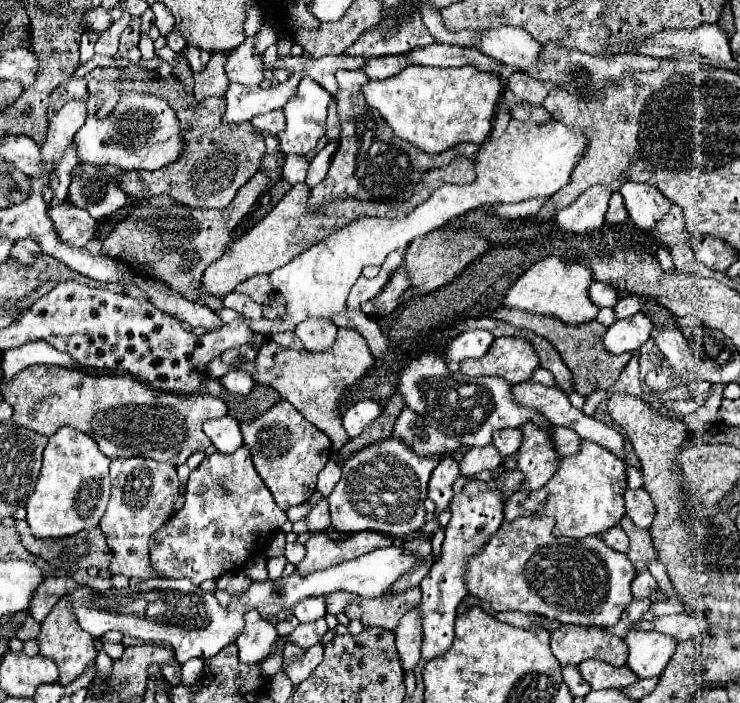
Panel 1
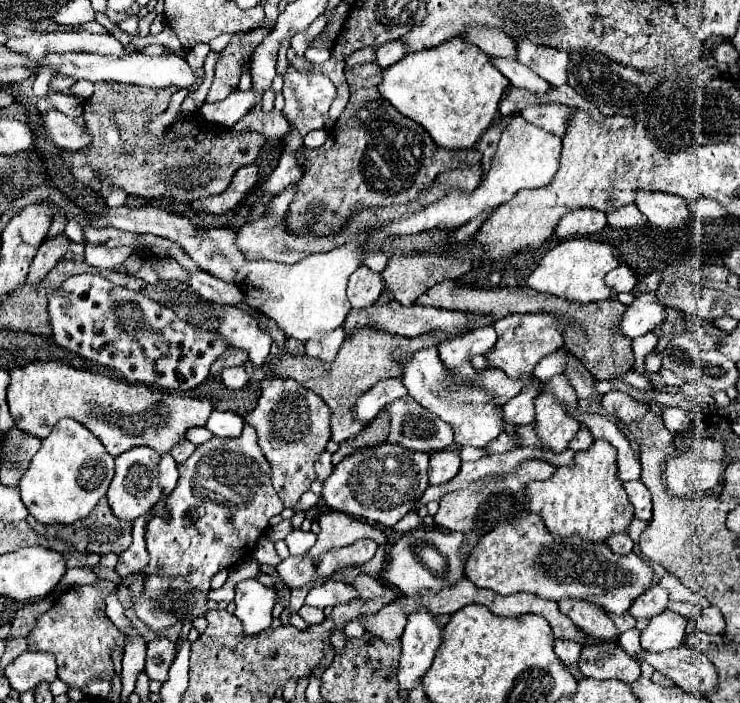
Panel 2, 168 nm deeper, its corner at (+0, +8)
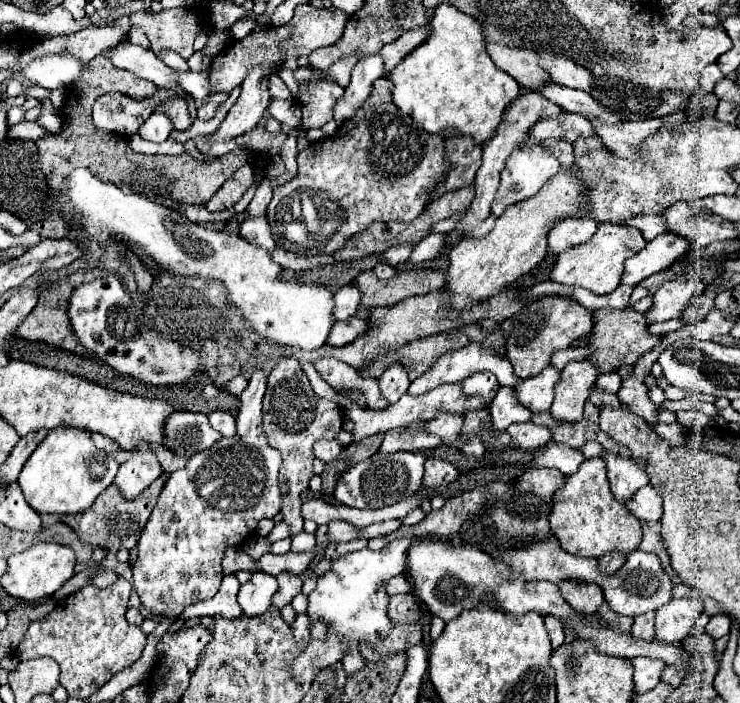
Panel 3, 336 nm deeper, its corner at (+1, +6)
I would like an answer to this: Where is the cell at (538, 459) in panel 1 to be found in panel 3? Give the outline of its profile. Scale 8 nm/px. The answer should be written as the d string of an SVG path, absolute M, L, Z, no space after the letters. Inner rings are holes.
M588 360L570 362L556 382L554 404L550 414L560 424L576 424L582 420L582 406L588 400L588 392L596 382L598 370Z

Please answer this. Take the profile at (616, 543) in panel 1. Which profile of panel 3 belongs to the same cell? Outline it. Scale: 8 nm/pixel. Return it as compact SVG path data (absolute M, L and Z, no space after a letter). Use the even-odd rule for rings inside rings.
M608 552L608 554L604 554L598 560L598 564L600 564L600 570L604 574L612 574L612 572L616 572L624 564L624 560L626 560L624 554L620 554L620 552Z

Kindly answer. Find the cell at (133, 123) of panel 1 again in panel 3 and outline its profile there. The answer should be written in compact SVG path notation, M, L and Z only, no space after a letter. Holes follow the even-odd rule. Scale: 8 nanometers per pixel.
M28 120L28 122L20 122L16 126L12 126L8 130L10 138L20 138L20 140L32 140L36 142L38 138L46 138L48 130L44 126L40 126L38 120Z

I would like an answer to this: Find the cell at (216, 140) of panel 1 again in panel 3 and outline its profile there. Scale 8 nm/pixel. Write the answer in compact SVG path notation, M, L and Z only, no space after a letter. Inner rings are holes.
M102 54L90 60L90 74L86 74L82 82L74 82L74 86L70 86L66 92L66 102L62 108L66 124L58 134L50 134L48 138L36 142L42 170L48 176L48 184L54 194L62 192L62 184L66 182L70 172L74 172L76 168L88 168L92 176L96 176L102 182L112 182L116 186L126 184L134 192L146 196L156 194L176 202L204 204L240 166L248 162L248 148L236 148L234 152L228 152L220 158L206 158L206 162L198 162L187 153L180 156L147 156L134 152L130 144L124 142L124 136L112 138L110 132L103 132L92 124L92 104L96 102L96 98L112 92L120 92L134 100L144 100L150 98L152 92L156 92L156 86L148 80L136 78L126 70L114 68L110 60Z

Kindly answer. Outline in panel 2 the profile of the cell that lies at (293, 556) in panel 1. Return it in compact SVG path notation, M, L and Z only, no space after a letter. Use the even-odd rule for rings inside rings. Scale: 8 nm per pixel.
M293 530L285 538L291 554L299 554L299 556L305 554L315 544L315 540L317 540L317 536L313 532L303 532L303 530Z

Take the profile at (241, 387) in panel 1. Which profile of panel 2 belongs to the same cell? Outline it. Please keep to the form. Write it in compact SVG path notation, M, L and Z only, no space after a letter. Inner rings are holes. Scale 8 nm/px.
M225 368L225 370L223 370L223 374L221 374L221 378L223 378L225 386L227 386L227 388L231 388L231 390L243 388L243 386L247 384L247 380L249 380L249 376L247 376L245 368Z

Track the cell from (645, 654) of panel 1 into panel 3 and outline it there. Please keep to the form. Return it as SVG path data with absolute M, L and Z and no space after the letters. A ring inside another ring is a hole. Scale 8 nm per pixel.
M700 598L670 600L666 606L658 608L656 612L654 638L658 642L680 644L688 636L690 628L696 624L696 618L702 610L704 604Z

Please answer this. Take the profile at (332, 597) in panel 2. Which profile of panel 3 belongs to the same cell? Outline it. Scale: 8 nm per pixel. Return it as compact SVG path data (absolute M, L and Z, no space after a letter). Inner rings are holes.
M414 538L394 540L382 550L358 550L340 556L332 562L332 570L318 578L316 590L308 596L308 614L312 620L324 620L344 640L344 652L352 642L368 642L374 646L390 630L390 618L386 614L386 590L384 582L406 568L406 550Z

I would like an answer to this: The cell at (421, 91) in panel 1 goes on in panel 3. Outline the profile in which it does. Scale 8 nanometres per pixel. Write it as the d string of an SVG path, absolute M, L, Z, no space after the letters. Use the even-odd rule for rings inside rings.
M442 4L434 10L430 38L410 52L386 78L392 82L392 100L430 134L454 130L484 144L496 130L502 114L520 96L520 86L502 72L486 54L480 24L454 6Z

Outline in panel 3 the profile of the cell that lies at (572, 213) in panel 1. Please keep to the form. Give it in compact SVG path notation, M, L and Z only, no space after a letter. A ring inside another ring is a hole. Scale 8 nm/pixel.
M566 218L560 220L550 232L548 232L548 252L560 254L562 250L570 246L578 246L594 236L598 228L596 220L590 218Z

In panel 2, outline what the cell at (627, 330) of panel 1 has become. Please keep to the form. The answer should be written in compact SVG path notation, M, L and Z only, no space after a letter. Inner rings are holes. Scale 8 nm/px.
M653 292L641 294L627 308L621 320L621 334L629 338L643 336L655 330L665 320L665 304Z

